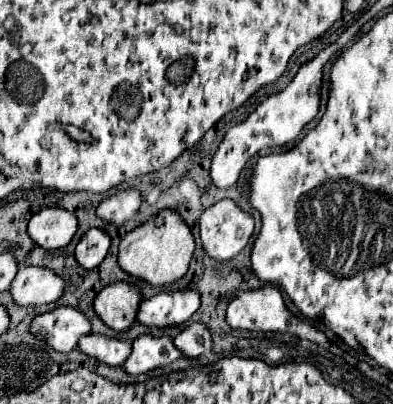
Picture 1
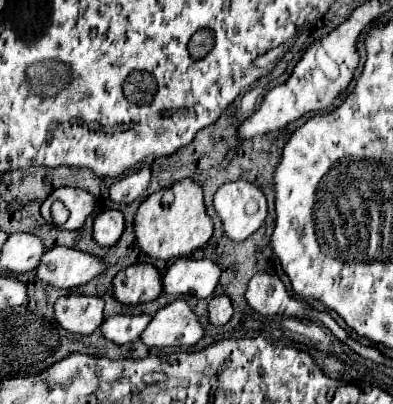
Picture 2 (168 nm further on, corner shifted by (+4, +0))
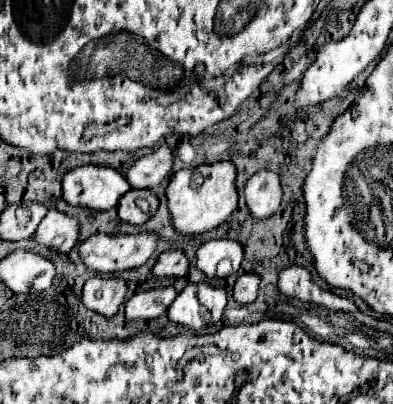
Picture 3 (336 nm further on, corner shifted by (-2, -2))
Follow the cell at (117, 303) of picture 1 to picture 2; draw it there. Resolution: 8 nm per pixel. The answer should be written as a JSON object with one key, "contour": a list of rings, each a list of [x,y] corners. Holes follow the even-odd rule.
{"contour":[[[136,263],[122,269],[114,279],[114,297],[124,305],[138,305],[162,293],[162,273],[152,263]]]}

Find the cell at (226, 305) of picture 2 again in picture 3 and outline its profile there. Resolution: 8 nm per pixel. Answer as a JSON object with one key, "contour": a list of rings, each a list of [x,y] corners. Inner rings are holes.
{"contour":[[[252,273],[238,277],[236,283],[234,283],[234,289],[232,289],[234,301],[238,305],[250,305],[250,303],[254,303],[254,299],[258,295],[258,283],[260,283],[258,275],[252,275]]]}

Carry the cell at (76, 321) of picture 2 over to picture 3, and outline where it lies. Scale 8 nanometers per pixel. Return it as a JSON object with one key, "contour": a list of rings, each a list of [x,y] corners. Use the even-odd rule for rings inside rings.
{"contour":[[[92,277],[82,289],[82,305],[102,317],[116,315],[126,295],[126,283],[112,277]]]}

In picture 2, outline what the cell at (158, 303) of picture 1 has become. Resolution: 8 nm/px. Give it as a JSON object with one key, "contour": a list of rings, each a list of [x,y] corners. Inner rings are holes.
{"contour":[[[180,257],[172,263],[164,275],[164,293],[166,295],[194,295],[210,297],[218,285],[222,267],[210,259]]]}

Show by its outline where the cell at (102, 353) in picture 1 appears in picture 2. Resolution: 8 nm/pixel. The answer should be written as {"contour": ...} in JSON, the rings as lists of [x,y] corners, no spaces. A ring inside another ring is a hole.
{"contour":[[[140,313],[140,315],[116,315],[116,317],[108,317],[102,323],[102,333],[104,337],[108,337],[110,341],[116,343],[130,343],[134,339],[140,337],[140,333],[144,331],[144,327],[150,323],[152,315]]]}

